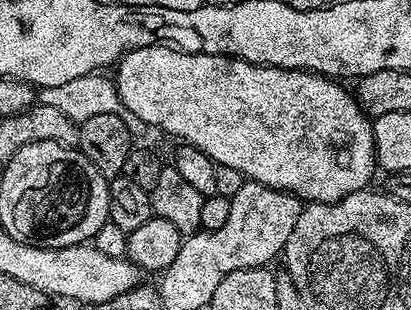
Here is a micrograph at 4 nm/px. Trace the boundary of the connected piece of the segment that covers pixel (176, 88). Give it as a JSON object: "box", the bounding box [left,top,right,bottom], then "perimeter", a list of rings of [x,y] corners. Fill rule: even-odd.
{"box":[115,44,378,204],"perimeter":[[[152,44],[146,48],[136,48],[124,53],[115,65],[115,83],[123,106],[141,119],[142,125],[158,128],[169,136],[178,136],[181,142],[203,150],[213,159],[213,163],[232,166],[239,170],[246,180],[254,180],[263,186],[271,186],[280,192],[289,192],[305,202],[314,204],[330,204],[336,200],[347,198],[347,194],[364,192],[370,187],[373,172],[378,171],[375,158],[375,142],[373,141],[373,120],[366,116],[365,111],[357,104],[357,97],[352,91],[344,88],[344,83],[336,79],[321,76],[317,72],[304,72],[294,68],[269,68],[266,64],[252,64],[246,60],[237,60],[233,56],[212,56],[202,52],[183,52],[176,46]]]}

